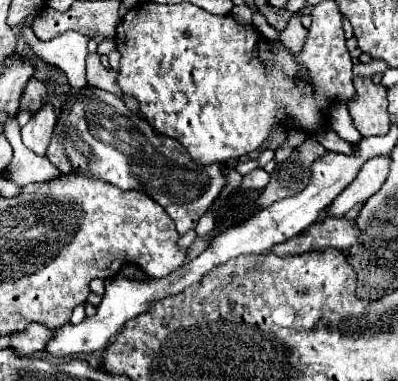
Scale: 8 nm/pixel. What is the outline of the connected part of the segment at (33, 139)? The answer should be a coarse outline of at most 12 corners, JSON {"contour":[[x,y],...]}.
{"contour":[[51,103],[25,125],[25,147],[45,155],[57,115]]}

